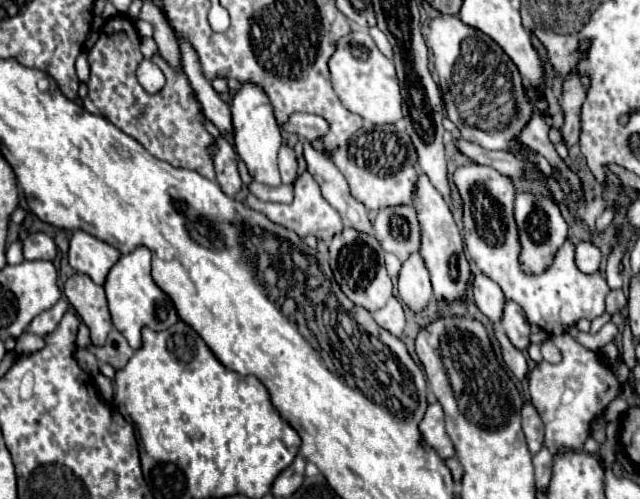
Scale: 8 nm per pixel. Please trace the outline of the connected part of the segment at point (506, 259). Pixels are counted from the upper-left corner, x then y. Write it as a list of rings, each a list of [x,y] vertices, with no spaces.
[[[468,164],[454,172],[454,182],[464,198],[464,242],[468,254],[476,262],[478,270],[490,276],[504,292],[506,300],[516,302],[526,312],[530,324],[540,326],[552,336],[564,334],[580,318],[594,320],[604,312],[604,300],[610,292],[606,280],[596,272],[592,276],[582,274],[574,264],[574,244],[566,244],[556,252],[554,264],[548,272],[528,276],[518,266],[518,228],[512,216],[514,186],[508,176],[502,176],[490,166]]]

